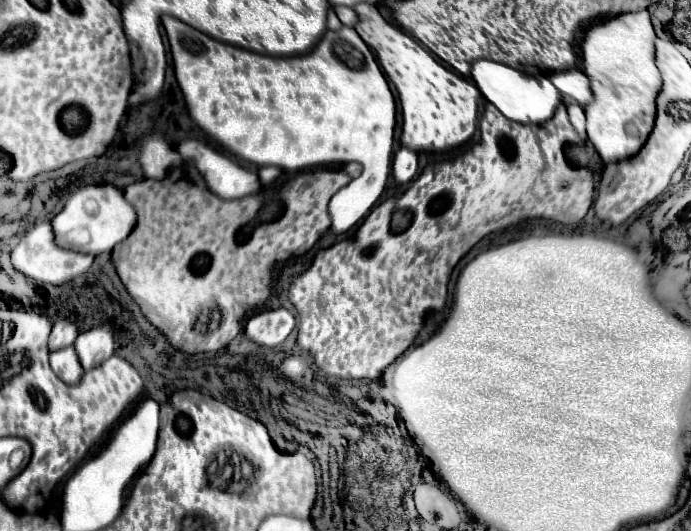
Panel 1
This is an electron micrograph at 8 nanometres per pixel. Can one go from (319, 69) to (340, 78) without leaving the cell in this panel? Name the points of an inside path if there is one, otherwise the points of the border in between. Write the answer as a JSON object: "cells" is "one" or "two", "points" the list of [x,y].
{"cells":"one","points":[[330,73]]}

